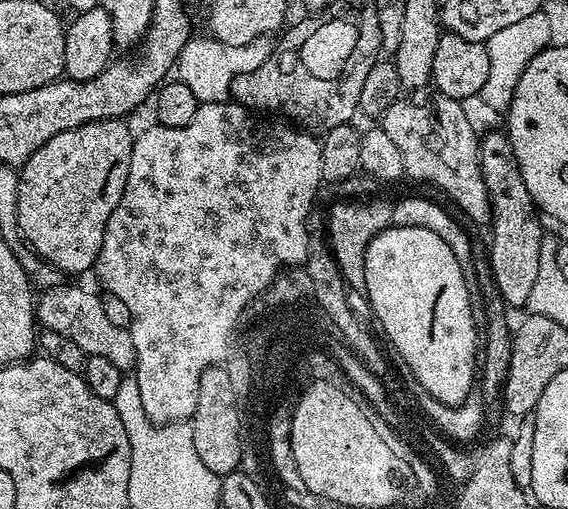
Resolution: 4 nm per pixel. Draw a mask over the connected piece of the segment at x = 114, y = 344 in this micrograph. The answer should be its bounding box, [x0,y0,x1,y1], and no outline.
[37,287,136,370]

